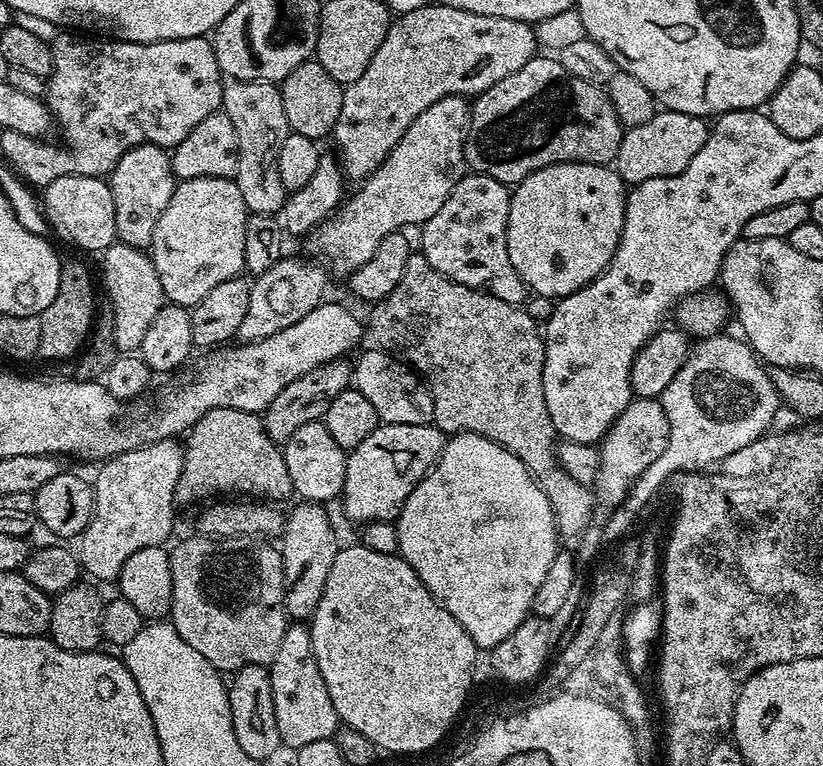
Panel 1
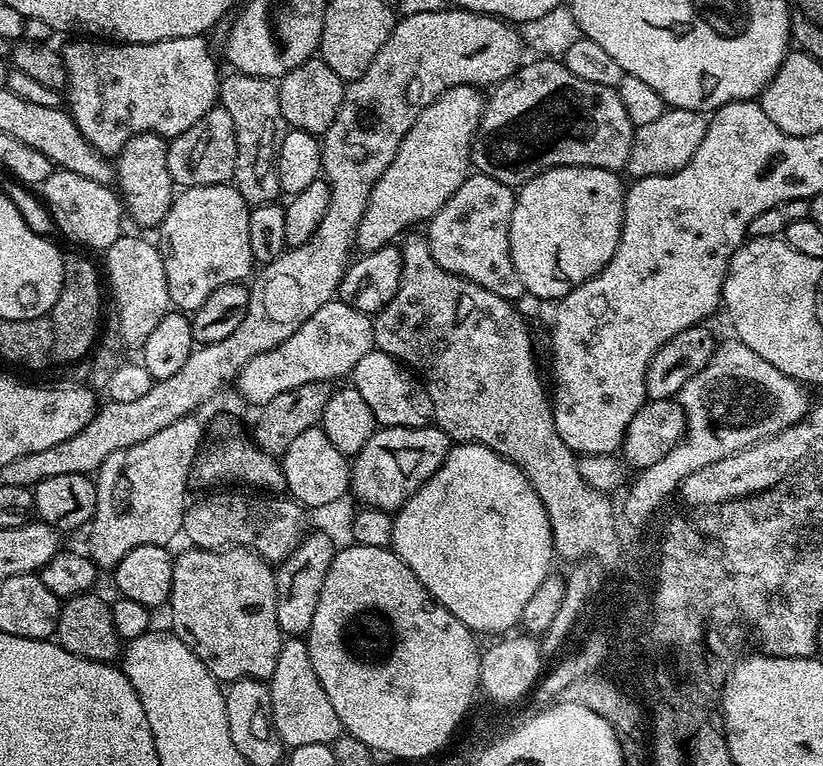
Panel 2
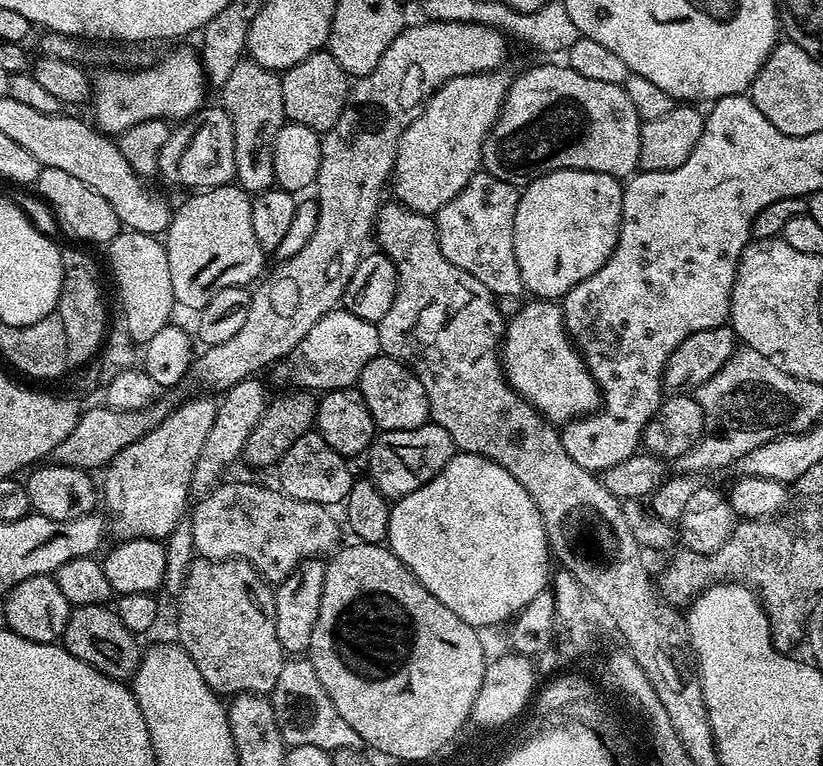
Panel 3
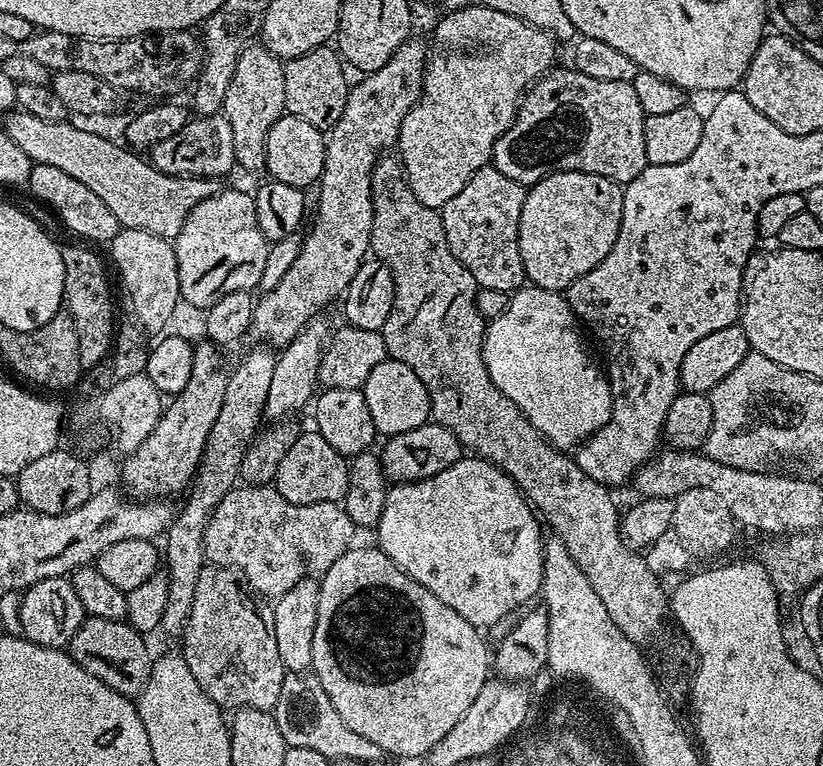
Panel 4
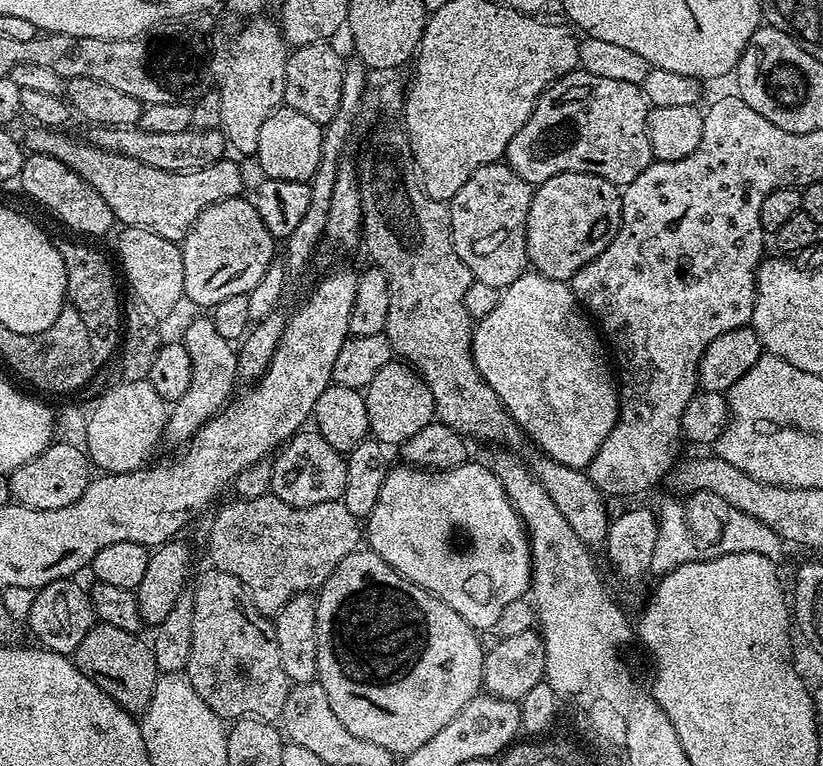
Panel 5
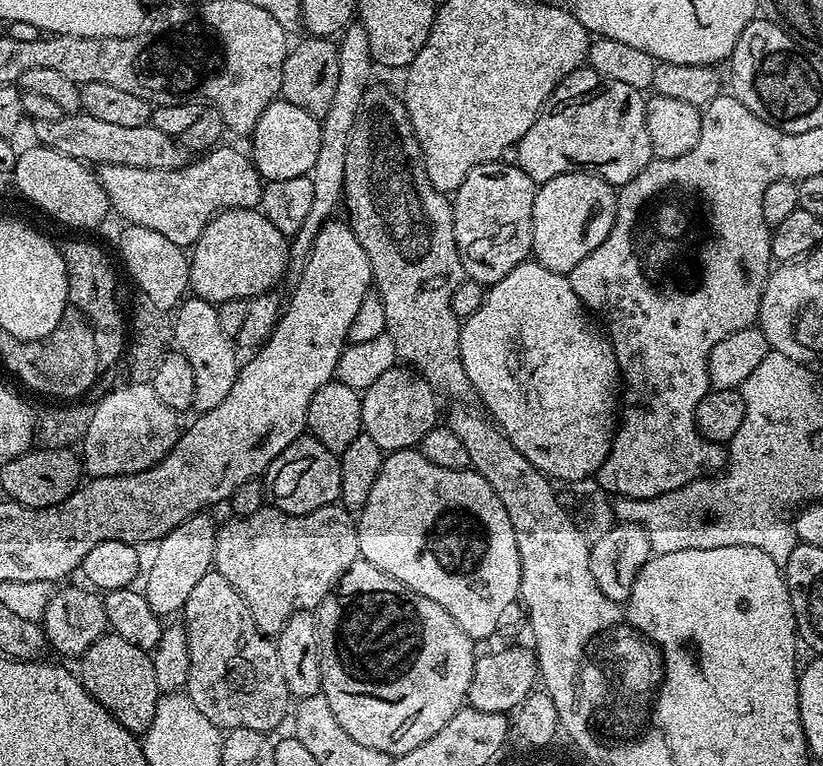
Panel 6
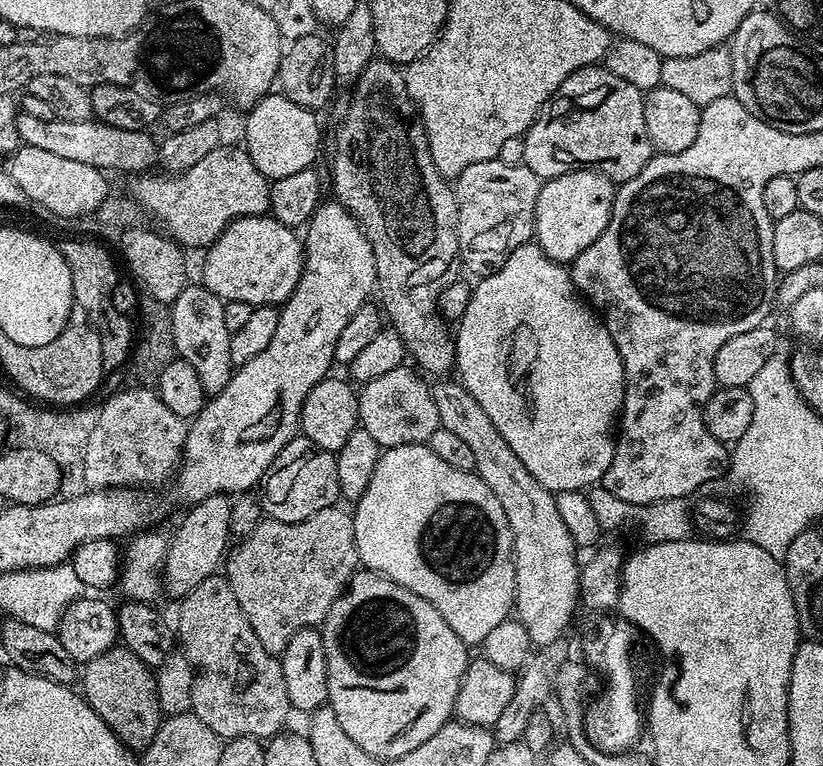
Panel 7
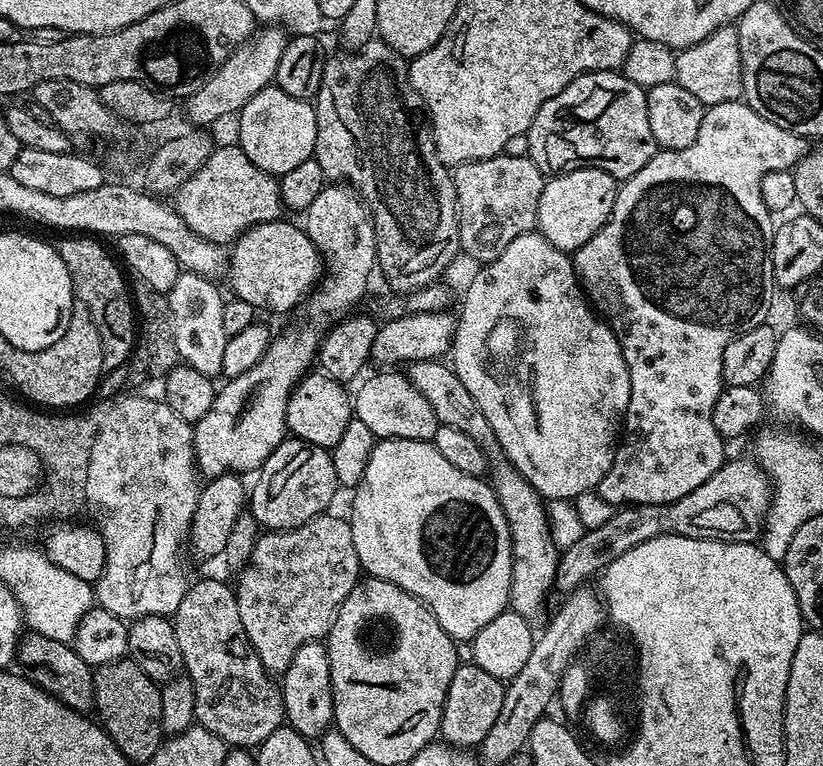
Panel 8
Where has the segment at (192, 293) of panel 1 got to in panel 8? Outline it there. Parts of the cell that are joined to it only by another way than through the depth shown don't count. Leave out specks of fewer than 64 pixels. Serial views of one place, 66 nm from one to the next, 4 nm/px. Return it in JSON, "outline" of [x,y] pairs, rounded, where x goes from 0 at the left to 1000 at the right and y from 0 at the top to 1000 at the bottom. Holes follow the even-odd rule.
{"outline":[[[341,285],[318,290],[299,300],[279,324],[279,343],[275,351],[281,385],[294,394],[304,394],[312,405],[350,407],[363,398],[384,375],[391,355],[389,329],[377,316],[368,296],[349,292]]]}

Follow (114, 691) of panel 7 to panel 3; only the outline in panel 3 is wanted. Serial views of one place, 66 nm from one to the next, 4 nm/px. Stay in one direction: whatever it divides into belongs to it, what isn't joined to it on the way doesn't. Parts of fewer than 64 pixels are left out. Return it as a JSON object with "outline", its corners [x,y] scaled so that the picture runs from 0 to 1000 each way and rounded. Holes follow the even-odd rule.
{"outline":[[[115,789],[114,791],[89,792],[83,803],[83,816],[75,832],[75,843],[90,859],[100,859],[109,869],[118,872],[124,880],[147,890],[159,889],[170,868],[173,845],[166,826],[153,822],[148,812],[141,805],[135,792]]]}

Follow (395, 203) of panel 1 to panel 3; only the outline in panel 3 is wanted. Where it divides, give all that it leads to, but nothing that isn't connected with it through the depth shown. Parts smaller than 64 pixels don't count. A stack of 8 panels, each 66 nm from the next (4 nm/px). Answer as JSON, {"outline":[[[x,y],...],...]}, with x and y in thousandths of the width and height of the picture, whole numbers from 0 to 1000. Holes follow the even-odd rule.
{"outline":[[[612,91],[577,94],[547,102],[520,129],[508,154],[503,154],[503,159],[498,159],[488,175],[484,196],[479,200],[481,218],[476,221],[474,245],[481,249],[480,260],[485,265],[504,277],[527,279],[564,247],[566,238],[571,238],[571,232],[584,218],[586,191],[598,161],[608,151],[608,140],[612,136],[618,108],[620,99]]]}

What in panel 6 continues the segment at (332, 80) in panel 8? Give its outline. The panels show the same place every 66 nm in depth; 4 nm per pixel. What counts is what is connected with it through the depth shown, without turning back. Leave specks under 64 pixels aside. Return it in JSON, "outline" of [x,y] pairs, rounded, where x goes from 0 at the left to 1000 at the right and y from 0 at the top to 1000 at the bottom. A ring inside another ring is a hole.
{"outline":[[[448,114],[420,193],[417,255],[428,281],[428,303],[435,316],[440,316],[440,326],[445,326],[450,337],[452,363],[464,389],[464,399],[469,399],[467,432],[479,446],[482,466],[509,486],[536,518],[564,520],[564,516],[570,516],[571,503],[559,466],[561,418],[548,402],[548,389],[566,362],[552,311],[549,264],[525,242],[518,227],[510,187],[490,129],[457,114]]]}

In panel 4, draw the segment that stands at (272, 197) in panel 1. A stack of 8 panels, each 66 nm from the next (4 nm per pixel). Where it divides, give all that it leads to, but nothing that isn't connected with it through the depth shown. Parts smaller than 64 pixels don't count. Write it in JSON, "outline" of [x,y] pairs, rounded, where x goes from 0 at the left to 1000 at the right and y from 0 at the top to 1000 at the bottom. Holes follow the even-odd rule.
{"outline":[[[303,56],[293,67],[284,86],[284,99],[279,104],[278,117],[275,119],[270,145],[284,170],[284,206],[293,221],[296,218],[301,225],[311,225],[321,219],[323,180],[328,175],[328,164],[333,164],[333,159],[346,150],[346,133],[345,84],[315,56]]]}

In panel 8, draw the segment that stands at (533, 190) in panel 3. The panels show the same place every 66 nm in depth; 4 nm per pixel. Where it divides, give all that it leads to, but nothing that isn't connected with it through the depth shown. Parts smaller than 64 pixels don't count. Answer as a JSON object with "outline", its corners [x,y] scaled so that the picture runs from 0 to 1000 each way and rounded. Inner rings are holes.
{"outline":[[[704,219],[696,225],[682,225],[662,234],[659,258],[654,258],[651,298],[678,326],[695,332],[706,324],[741,285],[748,262],[751,238],[736,222]]]}

